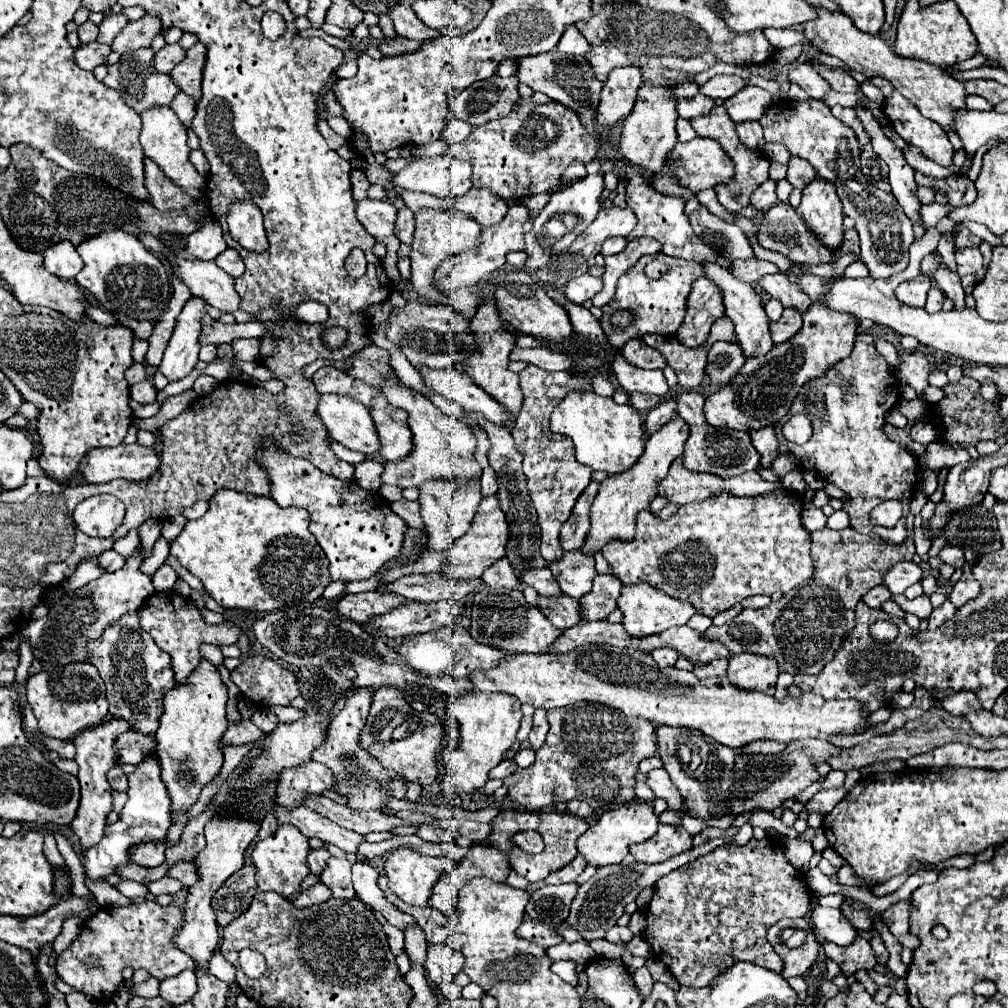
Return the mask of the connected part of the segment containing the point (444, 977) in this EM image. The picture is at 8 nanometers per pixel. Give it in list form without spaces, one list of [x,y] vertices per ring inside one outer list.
[[[430,945],[428,947],[424,969],[432,983],[436,983],[436,985],[450,983],[456,977],[456,973],[462,969],[462,965],[464,965],[462,953],[454,951],[452,947],[448,947],[448,945]]]

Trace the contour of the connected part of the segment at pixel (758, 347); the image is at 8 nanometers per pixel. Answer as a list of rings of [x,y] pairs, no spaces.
[[[702,263],[704,267],[704,275],[714,281],[716,287],[720,287],[722,291],[722,299],[724,299],[724,307],[726,307],[726,315],[734,321],[736,325],[736,339],[744,351],[746,357],[754,357],[754,355],[766,355],[770,351],[770,347],[774,345],[772,339],[770,339],[770,331],[768,331],[768,325],[770,325],[770,319],[764,311],[764,305],[762,305],[762,299],[760,299],[760,293],[758,293],[758,287],[756,285],[750,285],[750,283],[744,283],[736,277],[732,277],[728,273],[726,267],[718,267],[718,263]]]

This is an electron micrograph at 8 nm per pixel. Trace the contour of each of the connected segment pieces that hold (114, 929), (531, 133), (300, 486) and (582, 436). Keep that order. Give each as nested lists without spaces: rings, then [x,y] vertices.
[[[138,901],[130,907],[100,909],[82,925],[78,939],[58,957],[56,973],[58,977],[76,987],[76,991],[106,1003],[116,993],[122,981],[124,967],[142,967],[150,971],[156,979],[168,979],[184,969],[198,969],[198,963],[190,959],[182,949],[174,947],[174,935],[182,927],[182,911],[174,905],[160,907],[154,901]]]
[[[542,93],[532,97],[520,97],[514,111],[506,119],[476,127],[470,139],[452,145],[448,151],[462,161],[472,165],[472,181],[476,189],[490,189],[504,201],[520,201],[524,197],[546,193],[558,185],[558,175],[570,163],[590,163],[604,137],[592,135],[580,121],[576,111],[554,103]]]
[[[262,437],[260,449],[256,451],[256,463],[268,473],[270,497],[280,507],[296,505],[310,513],[310,533],[330,561],[332,581],[348,583],[370,579],[386,561],[400,555],[408,525],[390,509],[386,499],[382,507],[378,493],[366,491],[354,479],[338,481],[332,475],[318,471],[318,467],[306,459],[296,459],[290,453],[284,453],[274,437]]]
[[[572,391],[552,411],[550,427],[554,433],[566,435],[576,447],[576,459],[594,471],[622,473],[630,469],[644,451],[642,417],[634,407],[618,405],[612,397],[600,397],[594,391]]]

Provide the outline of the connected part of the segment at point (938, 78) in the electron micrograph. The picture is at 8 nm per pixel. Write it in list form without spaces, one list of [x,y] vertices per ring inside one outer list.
[[[812,5],[814,11],[818,11],[818,17],[812,19],[810,23],[802,23],[802,33],[804,37],[822,53],[834,55],[844,65],[852,71],[864,73],[868,79],[870,77],[882,77],[894,85],[896,91],[900,91],[906,99],[910,99],[924,117],[936,121],[942,125],[942,129],[954,129],[954,109],[964,107],[966,91],[964,85],[954,79],[950,73],[944,69],[918,61],[918,59],[906,59],[890,51],[890,47],[878,37],[878,35],[868,35],[862,33],[854,27],[850,17],[842,11],[828,11],[822,5]]]

